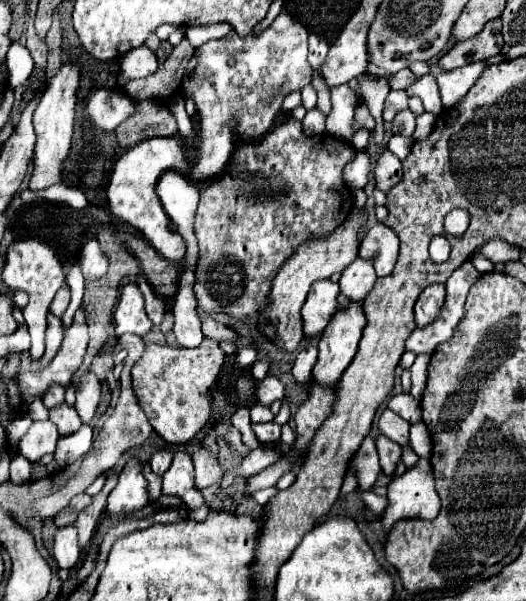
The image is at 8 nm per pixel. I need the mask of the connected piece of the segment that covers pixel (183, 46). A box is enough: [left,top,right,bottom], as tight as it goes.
[123,39,196,99]

